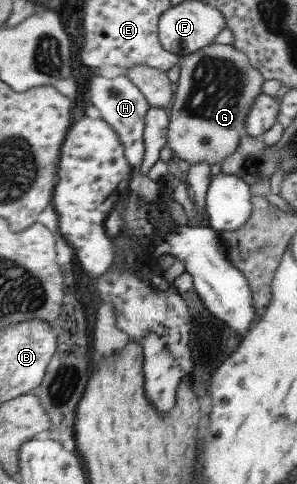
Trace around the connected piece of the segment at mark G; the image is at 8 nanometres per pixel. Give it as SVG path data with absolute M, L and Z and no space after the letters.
M212 44L203 47L190 55L183 56L181 79L177 83L176 101L170 112L168 125L168 146L178 158L194 163L222 164L224 159L238 151L242 139L250 136L246 128L246 119L258 95L264 93L264 81L267 79L255 64L250 62L250 56L238 49L234 44Z

